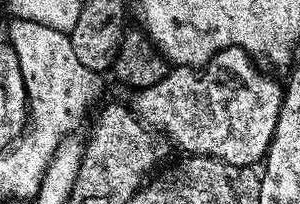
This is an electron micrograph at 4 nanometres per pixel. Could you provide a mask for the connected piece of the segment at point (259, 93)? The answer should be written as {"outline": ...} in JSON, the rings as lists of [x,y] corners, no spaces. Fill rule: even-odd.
{"outline":[[[227,48],[219,52],[216,57],[208,61],[199,70],[195,68],[181,68],[179,66],[173,67],[166,78],[162,78],[162,82],[158,82],[158,86],[150,86],[149,88],[141,88],[135,93],[136,104],[134,103],[134,111],[141,120],[144,121],[147,127],[155,130],[157,133],[165,132],[178,147],[181,148],[181,153],[189,156],[209,156],[215,160],[221,160],[227,164],[234,166],[242,166],[247,168],[249,166],[256,166],[263,161],[264,157],[268,155],[268,147],[274,138],[274,130],[278,122],[278,114],[280,107],[284,101],[284,93],[282,91],[282,84],[275,80],[272,76],[267,76],[264,72],[259,72],[256,69],[257,61],[253,59],[249,53],[243,52],[240,48]]]}

